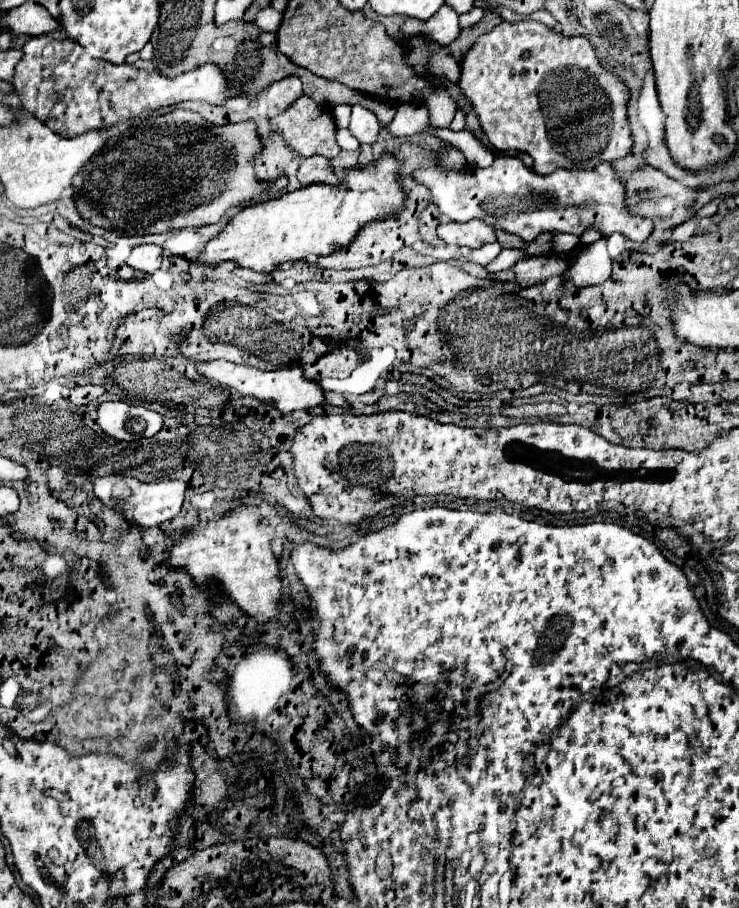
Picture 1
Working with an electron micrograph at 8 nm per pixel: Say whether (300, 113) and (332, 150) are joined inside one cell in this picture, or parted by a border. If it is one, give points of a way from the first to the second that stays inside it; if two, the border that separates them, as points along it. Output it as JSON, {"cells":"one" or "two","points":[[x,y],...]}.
{"cells":"one","points":[[320,127]]}

